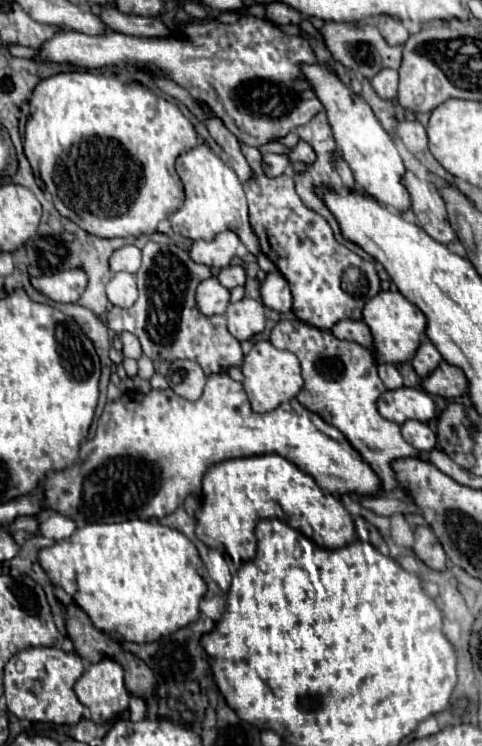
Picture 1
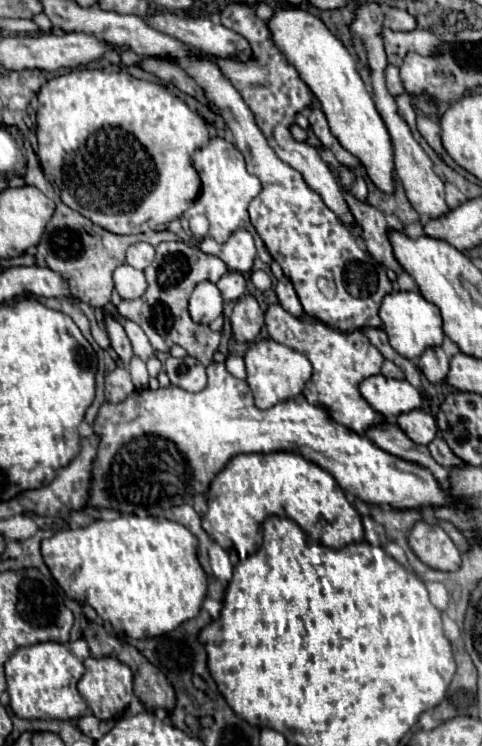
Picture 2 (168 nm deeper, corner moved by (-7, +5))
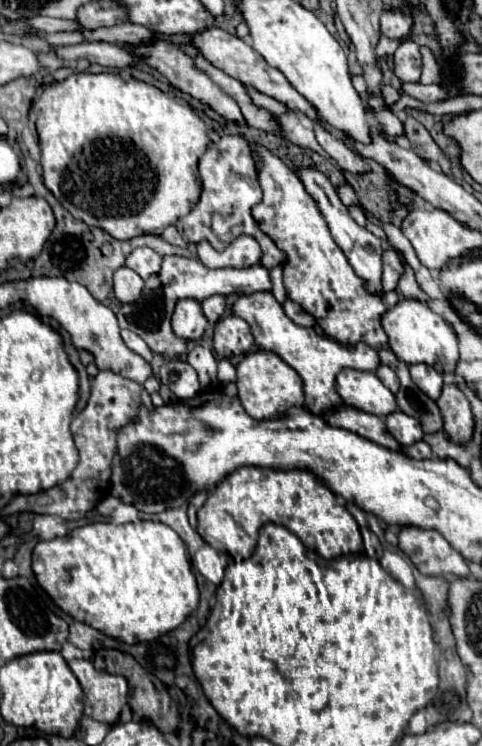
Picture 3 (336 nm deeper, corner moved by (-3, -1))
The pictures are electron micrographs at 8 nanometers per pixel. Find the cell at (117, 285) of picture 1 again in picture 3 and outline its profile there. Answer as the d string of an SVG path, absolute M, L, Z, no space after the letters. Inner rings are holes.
M118 268L114 274L114 294L122 304L136 302L142 298L144 280L132 268Z

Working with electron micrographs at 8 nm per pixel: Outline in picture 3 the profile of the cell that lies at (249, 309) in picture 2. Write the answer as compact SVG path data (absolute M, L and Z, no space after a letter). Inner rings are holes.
M228 314L214 326L214 352L218 358L246 354L252 346L254 336L246 320Z

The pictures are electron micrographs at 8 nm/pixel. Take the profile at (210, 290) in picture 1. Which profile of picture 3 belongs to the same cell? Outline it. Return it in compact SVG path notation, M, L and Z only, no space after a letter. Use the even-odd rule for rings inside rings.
M180 300L172 314L172 332L182 340L200 340L206 330L210 328L210 322L204 318L200 310L200 302L192 300Z

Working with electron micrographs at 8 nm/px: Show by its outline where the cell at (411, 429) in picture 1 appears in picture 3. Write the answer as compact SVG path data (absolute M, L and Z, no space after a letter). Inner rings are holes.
M404 412L388 414L386 416L386 428L398 440L398 444L404 444L404 446L418 442L424 436L424 432L420 430L420 422L416 422L416 418L412 418Z

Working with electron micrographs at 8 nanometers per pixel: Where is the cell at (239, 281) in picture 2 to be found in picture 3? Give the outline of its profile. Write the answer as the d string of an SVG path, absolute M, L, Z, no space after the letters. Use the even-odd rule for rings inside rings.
M212 296L212 298L206 298L202 302L202 312L204 312L204 316L208 318L210 324L216 324L222 318L224 310L226 310L224 296Z

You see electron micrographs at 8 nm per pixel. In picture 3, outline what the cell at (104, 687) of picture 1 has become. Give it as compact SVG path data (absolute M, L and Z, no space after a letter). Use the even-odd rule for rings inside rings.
M70 660L70 670L78 678L84 696L86 708L84 714L106 724L116 724L120 708L128 698L128 682L124 676L112 676L104 670L96 670L90 660Z

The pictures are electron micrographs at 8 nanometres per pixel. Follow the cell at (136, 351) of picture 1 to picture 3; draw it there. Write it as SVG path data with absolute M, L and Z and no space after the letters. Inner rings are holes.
M122 330L122 340L130 350L140 354L144 360L148 360L148 362L152 360L152 350L148 348L148 344L138 334L134 334L132 330Z

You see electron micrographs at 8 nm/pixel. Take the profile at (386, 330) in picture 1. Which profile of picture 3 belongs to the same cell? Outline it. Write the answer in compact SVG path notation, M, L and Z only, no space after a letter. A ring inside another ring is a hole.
M400 300L390 308L382 326L390 338L390 350L406 364L428 364L442 374L454 374L458 364L458 338L452 326L418 300Z

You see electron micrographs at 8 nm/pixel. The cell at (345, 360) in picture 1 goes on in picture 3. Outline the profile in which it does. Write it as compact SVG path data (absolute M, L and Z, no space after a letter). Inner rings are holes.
M256 292L256 294L248 294L248 296L240 296L232 308L232 314L244 318L254 334L256 346L260 350L268 350L278 354L288 366L292 366L304 384L304 406L316 414L316 416L324 416L330 410L334 410L336 406L340 406L340 396L336 394L334 388L334 378L342 368L356 368L356 370L366 370L366 372L376 372L376 368L380 366L380 358L378 352L372 350L368 344L360 342L356 346L344 346L328 336L318 334L314 328L302 328L298 324L294 324L282 310L282 306L276 302L276 298L268 292Z

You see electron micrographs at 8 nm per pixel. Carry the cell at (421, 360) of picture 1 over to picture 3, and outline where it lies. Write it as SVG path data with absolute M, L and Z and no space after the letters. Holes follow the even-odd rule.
M414 364L410 366L410 376L414 380L414 384L432 400L438 400L440 396L440 390L444 386L444 376L434 370L432 366L426 366L426 364Z

